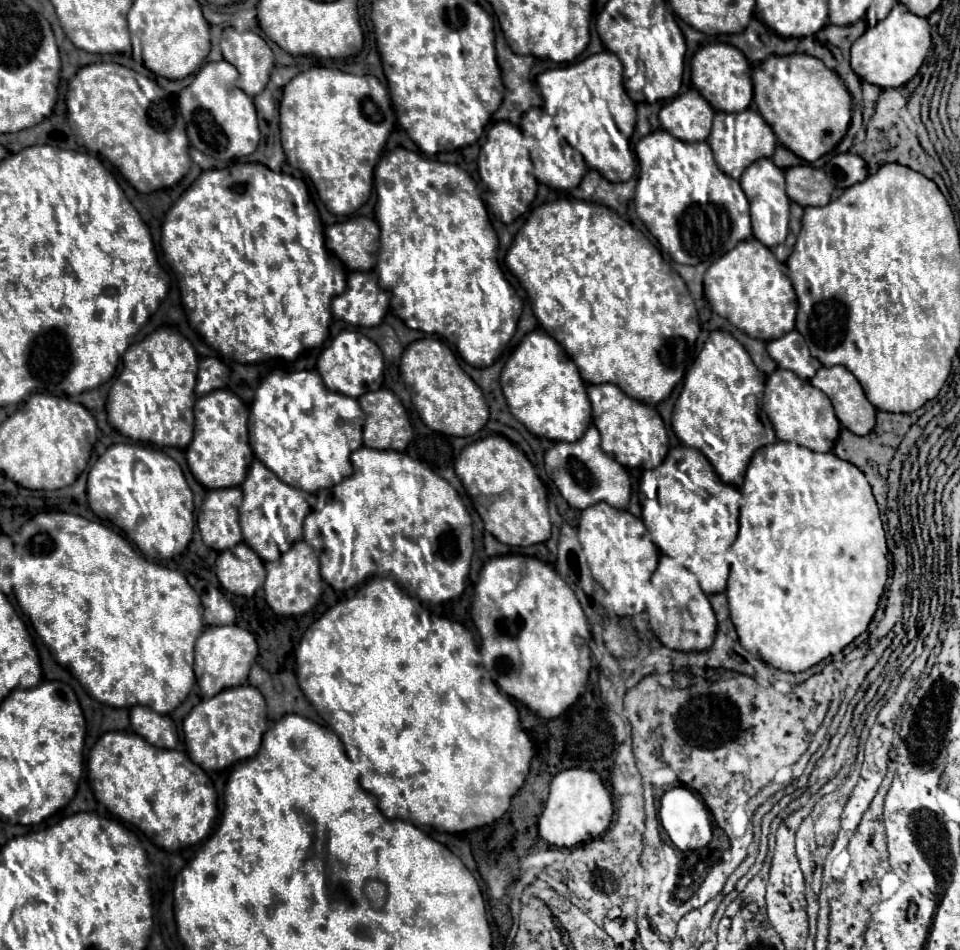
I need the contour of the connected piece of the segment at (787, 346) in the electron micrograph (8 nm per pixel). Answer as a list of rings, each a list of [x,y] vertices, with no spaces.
[[[789,331],[783,337],[769,341],[767,351],[779,367],[793,371],[799,379],[811,379],[821,367],[821,363],[811,357],[803,335],[797,331]]]

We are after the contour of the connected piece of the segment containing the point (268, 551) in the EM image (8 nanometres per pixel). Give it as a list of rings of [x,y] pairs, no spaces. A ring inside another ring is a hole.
[[[253,461],[249,475],[243,489],[243,505],[239,507],[239,525],[243,531],[243,539],[263,561],[277,561],[281,557],[281,551],[287,551],[295,541],[303,539],[303,519],[311,511],[306,500],[316,500],[315,496],[303,493],[301,489],[295,489],[275,477],[261,461]],[[279,543],[279,549],[277,546]]]

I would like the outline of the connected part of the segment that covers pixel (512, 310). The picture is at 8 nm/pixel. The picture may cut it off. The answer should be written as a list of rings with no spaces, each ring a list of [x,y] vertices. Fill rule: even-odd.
[[[397,147],[389,153],[385,154],[377,169],[375,169],[375,191],[377,191],[377,205],[375,209],[375,219],[379,223],[381,229],[381,249],[379,249],[379,257],[377,257],[377,277],[379,277],[379,285],[383,285],[383,289],[387,289],[391,293],[390,308],[391,311],[403,319],[403,323],[409,329],[419,329],[423,333],[435,333],[441,339],[445,339],[447,343],[451,343],[459,355],[473,367],[489,367],[495,363],[495,359],[503,353],[503,349],[507,347],[507,343],[511,341],[519,315],[521,315],[521,299],[517,297],[515,289],[511,289],[511,285],[505,281],[505,275],[497,263],[497,233],[489,223],[489,215],[487,209],[479,197],[477,191],[477,183],[471,179],[471,175],[467,171],[463,171],[459,165],[451,165],[451,163],[439,163],[439,161],[431,161],[427,157],[423,157],[421,153],[415,151],[407,151],[403,147]],[[445,187],[451,187],[453,193],[445,193]]]

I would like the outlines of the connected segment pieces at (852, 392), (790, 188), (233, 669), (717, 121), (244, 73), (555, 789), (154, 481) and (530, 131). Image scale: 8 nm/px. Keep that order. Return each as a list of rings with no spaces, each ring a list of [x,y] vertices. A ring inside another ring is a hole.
[[[821,367],[811,379],[811,385],[831,399],[837,419],[855,435],[867,435],[875,427],[877,409],[869,403],[863,387],[845,367]]]
[[[811,165],[789,167],[785,171],[785,181],[789,199],[801,207],[827,205],[831,199],[833,185],[823,169],[815,169]]]
[[[239,625],[205,627],[205,631],[195,643],[195,677],[199,683],[201,695],[207,699],[207,697],[215,697],[215,693],[221,693],[227,687],[245,685],[251,663],[255,661],[257,655],[257,641],[247,629]]]
[[[745,109],[741,113],[715,113],[713,119],[713,129],[707,137],[707,143],[713,149],[713,157],[719,165],[719,169],[723,173],[727,173],[733,179],[739,179],[741,173],[757,159],[761,157],[773,157],[775,145],[777,145],[777,137],[773,133],[773,129],[763,121],[763,117],[753,111],[753,109]]]
[[[227,27],[221,35],[221,51],[225,61],[239,71],[239,89],[249,97],[255,97],[265,89],[273,69],[273,51],[263,37],[253,31],[239,33],[233,27]]]
[[[573,767],[555,775],[549,787],[549,799],[539,817],[539,835],[557,847],[575,847],[583,841],[597,839],[613,821],[613,797],[603,785],[597,771]]]
[[[111,445],[89,471],[87,501],[97,517],[119,527],[151,561],[171,559],[183,553],[191,541],[195,525],[193,493],[181,467],[155,447]]]
[[[601,51],[581,63],[549,69],[537,77],[537,87],[547,113],[541,107],[527,111],[521,119],[521,123],[525,121],[525,135],[541,143],[551,139],[549,131],[557,133],[583,155],[587,169],[597,169],[613,183],[627,181],[635,173],[637,161],[629,140],[635,131],[636,105],[625,93],[623,65],[613,53]],[[613,69],[621,71],[613,73]]]

